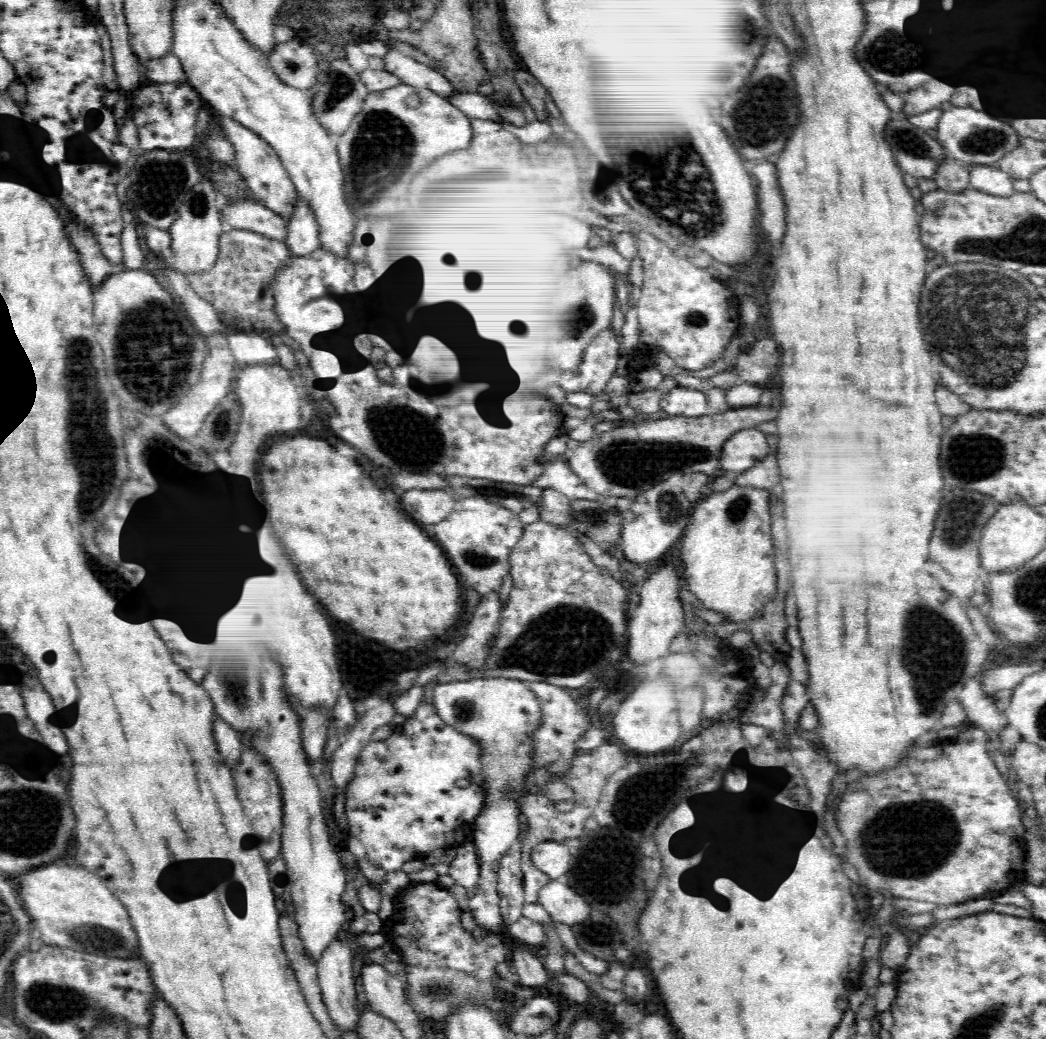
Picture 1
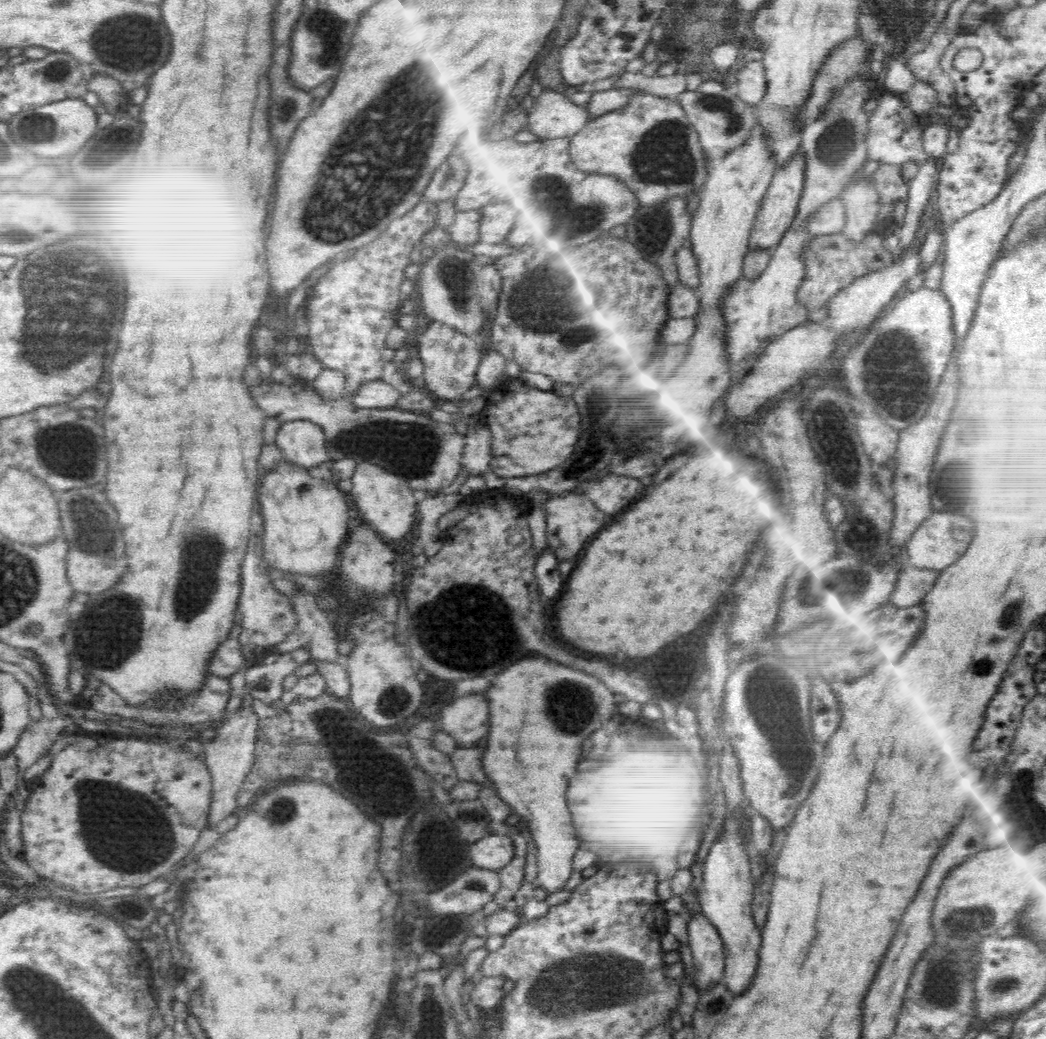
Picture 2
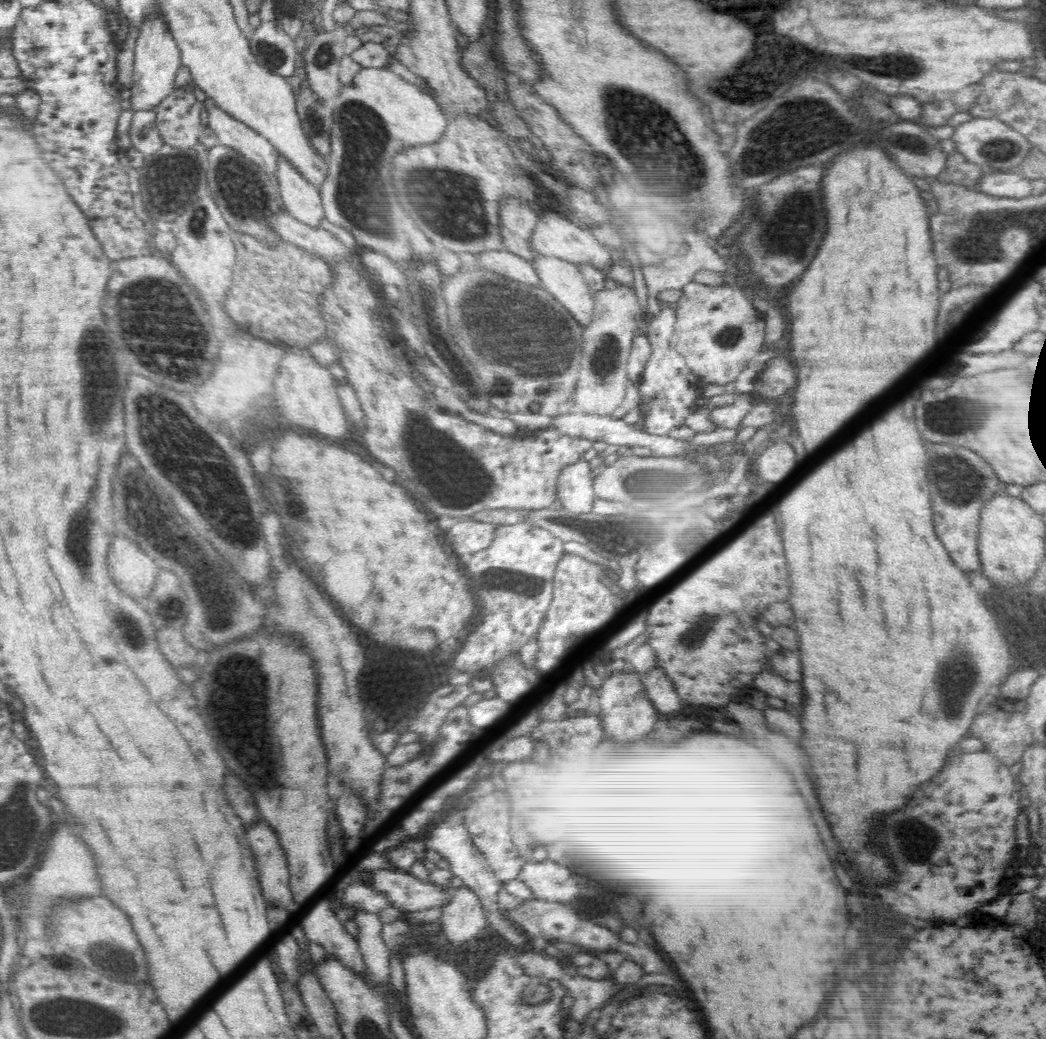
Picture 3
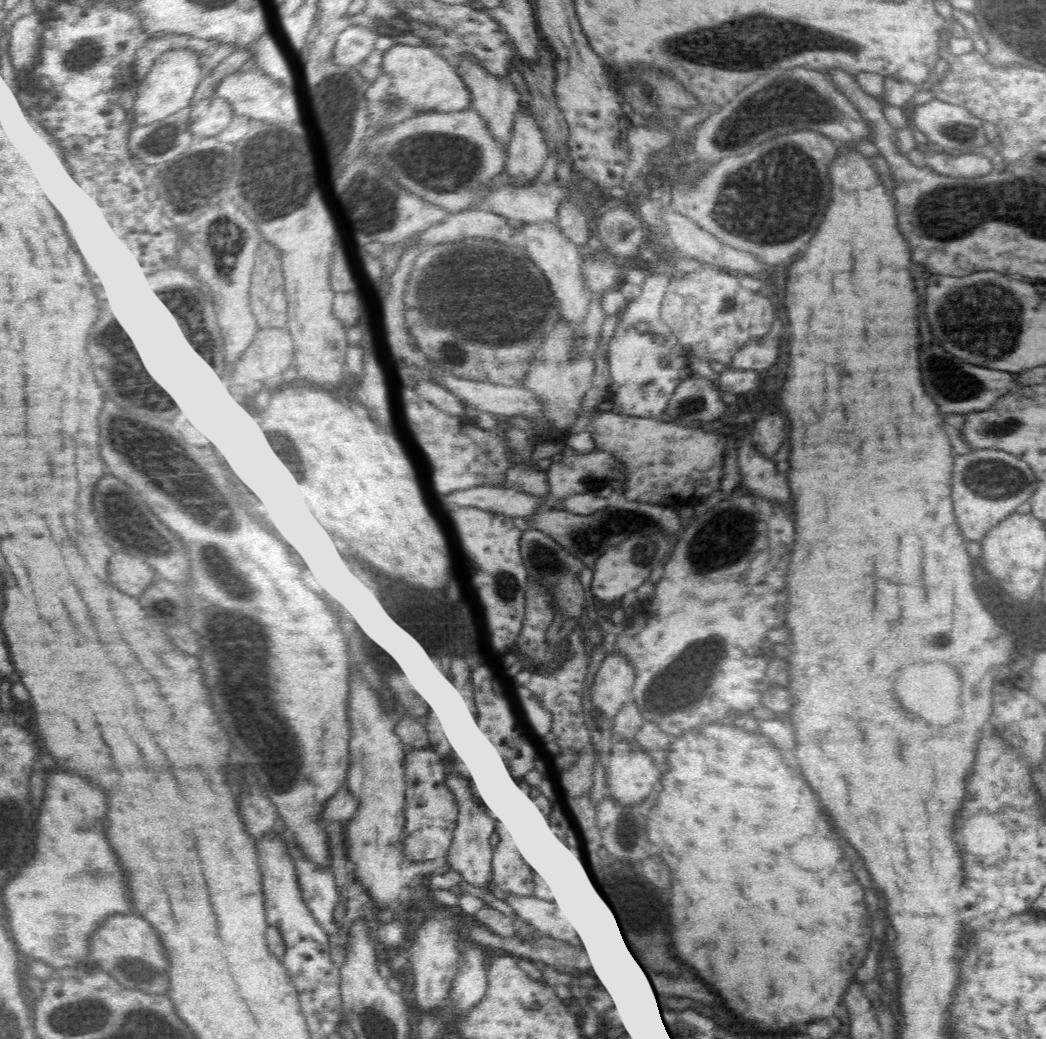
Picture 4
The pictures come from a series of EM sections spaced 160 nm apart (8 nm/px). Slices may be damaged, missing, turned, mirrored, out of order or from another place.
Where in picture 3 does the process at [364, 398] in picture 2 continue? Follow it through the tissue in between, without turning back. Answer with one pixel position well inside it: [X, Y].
[730, 416]

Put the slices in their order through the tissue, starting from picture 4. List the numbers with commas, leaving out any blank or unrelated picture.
4, 3, 1, 2

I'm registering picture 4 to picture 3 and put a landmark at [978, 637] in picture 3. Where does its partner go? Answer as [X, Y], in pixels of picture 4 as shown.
[978, 621]

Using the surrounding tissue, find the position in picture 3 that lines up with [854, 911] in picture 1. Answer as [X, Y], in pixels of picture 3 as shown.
[839, 907]

